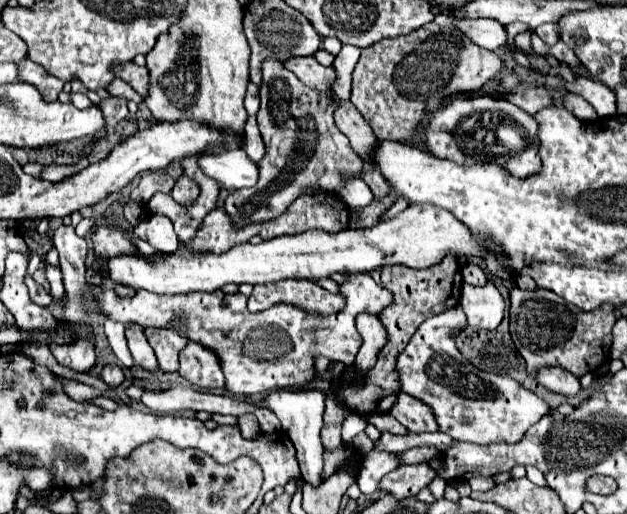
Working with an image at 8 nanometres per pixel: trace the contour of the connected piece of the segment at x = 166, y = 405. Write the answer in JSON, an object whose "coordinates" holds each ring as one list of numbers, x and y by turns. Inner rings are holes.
{"coordinates":[[175,387,167,391,145,391,141,396,145,407,149,407,153,413,175,413,181,409,193,409,193,411,207,411,207,413,225,413,225,415,243,415,253,413,255,407,245,405,245,401,213,395,205,391,197,391,193,387]]}

